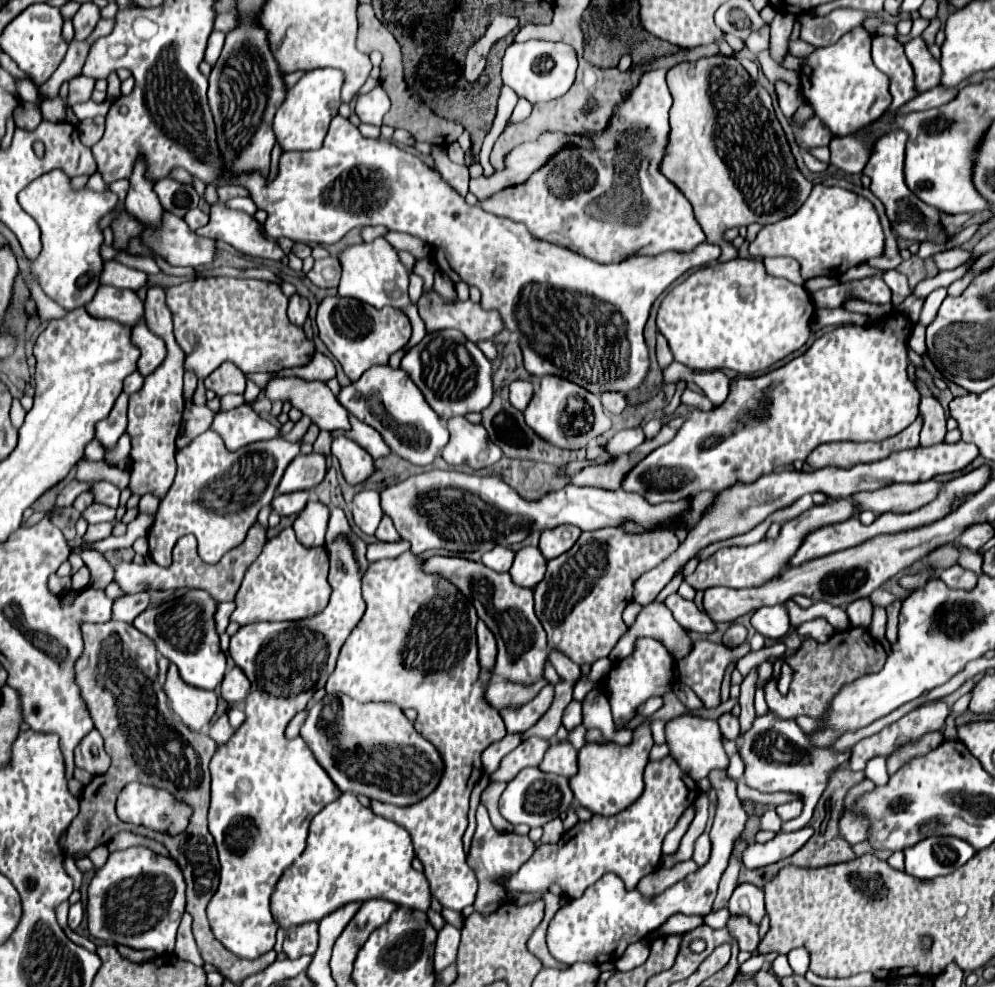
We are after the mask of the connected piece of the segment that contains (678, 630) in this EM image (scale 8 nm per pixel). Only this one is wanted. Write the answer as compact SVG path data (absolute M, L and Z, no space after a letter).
M650 603L640 611L636 623L626 631L622 641L618 641L616 649L612 649L610 661L620 661L622 657L632 655L636 641L644 637L654 637L660 641L676 661L686 659L692 651L692 639L688 637L688 631L662 603Z

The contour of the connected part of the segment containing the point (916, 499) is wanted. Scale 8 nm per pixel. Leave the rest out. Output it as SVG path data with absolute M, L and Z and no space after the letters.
M924 481L924 483L902 483L888 485L886 489L878 489L874 493L858 493L852 497L856 505L862 505L862 511L870 509L874 513L912 513L920 507L928 505L942 491L944 481Z

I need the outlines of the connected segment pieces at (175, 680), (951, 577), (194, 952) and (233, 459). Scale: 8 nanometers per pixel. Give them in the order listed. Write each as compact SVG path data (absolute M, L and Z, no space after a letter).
M170 665L164 691L170 699L172 711L188 725L192 731L206 731L218 707L218 695L214 691L190 687L178 675L178 667Z
M952 565L950 569L942 571L940 579L952 589L966 589L966 591L974 589L976 583L978 583L978 575L974 571L960 567L960 565Z
M186 911L184 917L182 917L182 923L180 923L180 929L178 929L174 953L196 966L202 967L205 964L200 951L198 951L198 945L194 941L194 935L192 935L192 917Z
M208 429L198 435L188 447L176 453L176 479L160 501L156 521L148 531L152 561L170 567L174 543L180 535L194 533L200 559L208 565L216 565L230 549L246 539L248 529L256 523L258 511L264 505L270 505L284 469L296 455L300 455L300 445L282 437L276 441L252 443L238 453L232 453L216 431Z

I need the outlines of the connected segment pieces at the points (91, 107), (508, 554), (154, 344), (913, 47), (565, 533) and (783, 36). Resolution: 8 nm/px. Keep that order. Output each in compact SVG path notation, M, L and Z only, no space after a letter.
M86 101L86 103L80 103L80 105L74 105L74 113L78 117L78 121L82 119L94 119L98 115L106 115L110 109L110 103L104 101L104 103L96 103L96 101Z
M498 545L492 551L488 551L488 553L482 555L482 563L486 567L490 567L494 571L502 571L502 573L510 571L512 561L514 561L514 551L508 549L508 547L502 547L502 545Z
M144 319L134 327L132 337L134 337L134 341L136 341L136 345L138 345L140 353L142 353L140 359L138 359L138 371L142 375L154 373L160 367L160 363L166 359L166 355L168 355L164 339L158 337L158 335L154 335L148 329L148 325L146 325Z
M914 38L914 41L904 44L904 51L916 73L916 91L924 93L936 87L942 75L940 63L928 53L928 47L922 47L922 38Z
M564 525L564 527L558 527L558 529L550 529L550 533L542 533L540 537L540 551L542 555L550 561L550 559L556 559L560 557L562 553L566 553L580 537L580 529L574 529L570 525Z
M778 13L770 23L770 55L774 61L780 61L788 51L788 39L792 33L796 17L792 13Z

